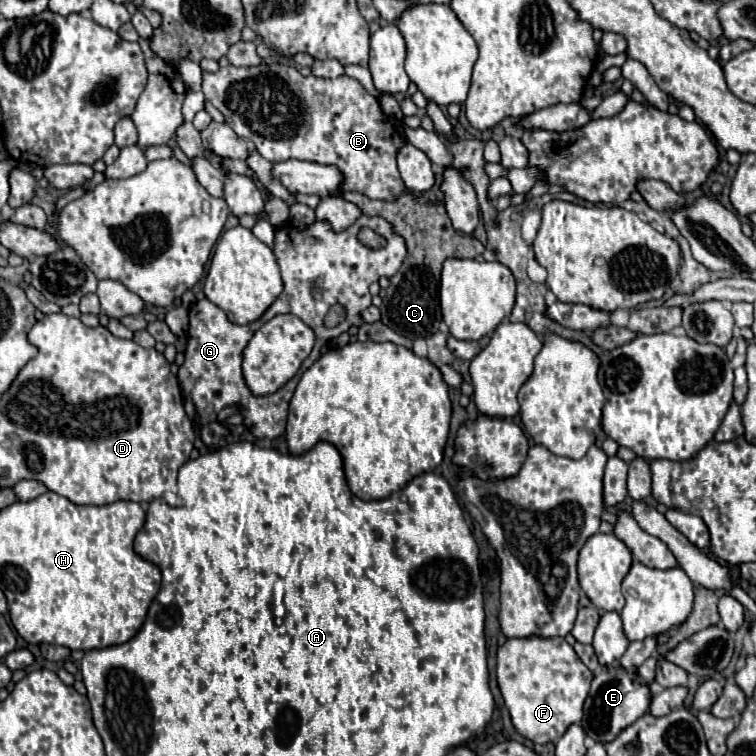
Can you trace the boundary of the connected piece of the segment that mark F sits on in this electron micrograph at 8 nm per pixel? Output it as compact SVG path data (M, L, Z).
M565 638L507 640L497 652L497 682L503 694L505 706L509 708L513 726L521 736L529 738L535 744L547 744L559 738L571 724L581 720L583 702L589 694L591 680L593 680L593 672L577 658L575 650L565 642Z

